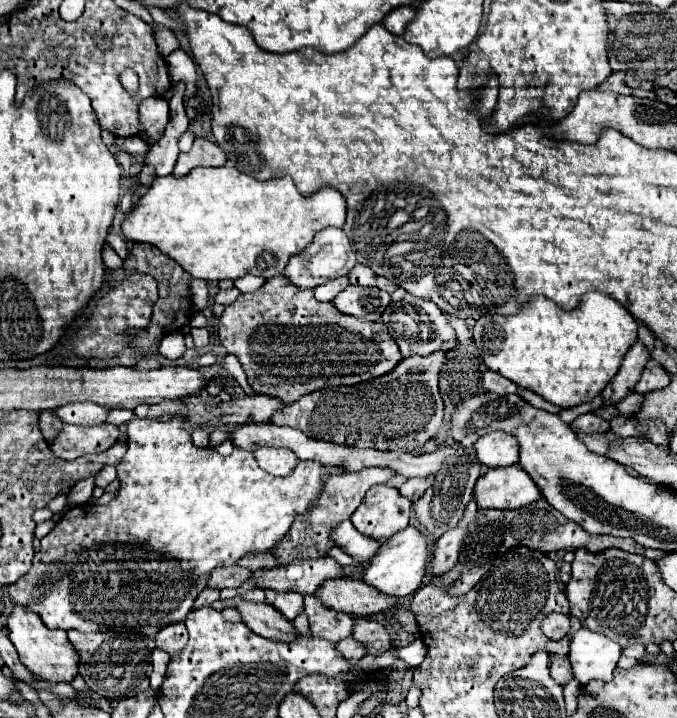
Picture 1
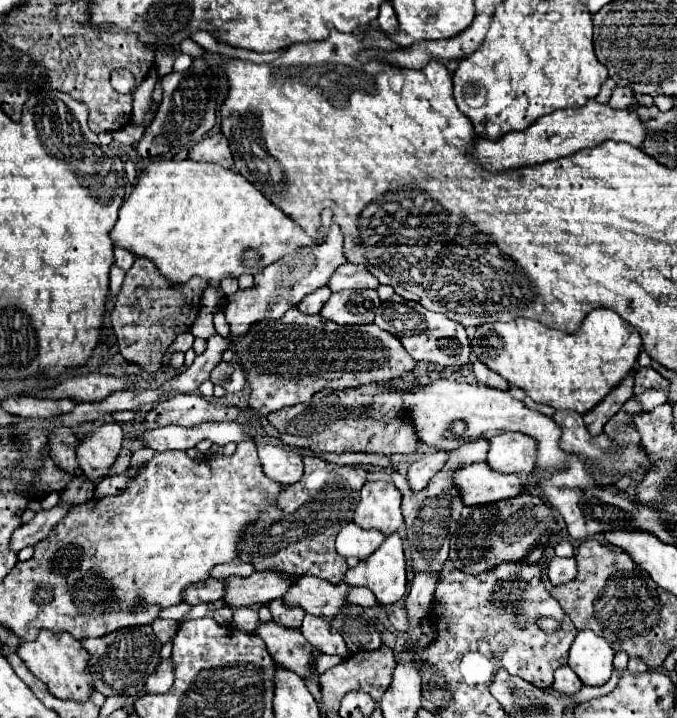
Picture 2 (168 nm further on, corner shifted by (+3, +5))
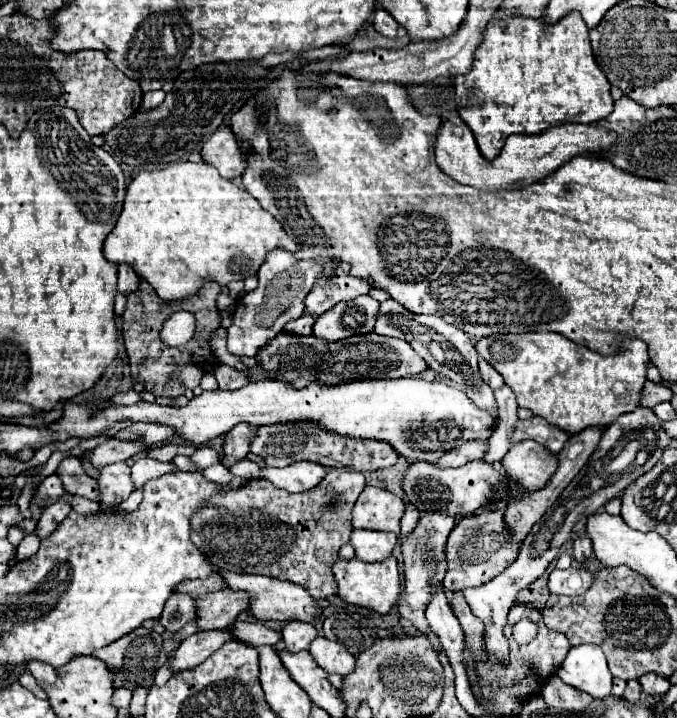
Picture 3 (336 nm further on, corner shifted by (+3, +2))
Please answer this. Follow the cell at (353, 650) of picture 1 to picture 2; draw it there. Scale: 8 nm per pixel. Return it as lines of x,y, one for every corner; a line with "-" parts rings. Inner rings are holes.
320,655
318,657
318,661
316,661
316,665
318,665
318,673
322,673
324,669
328,671
330,667
334,667
334,665
338,665
342,659
338,657
338,655

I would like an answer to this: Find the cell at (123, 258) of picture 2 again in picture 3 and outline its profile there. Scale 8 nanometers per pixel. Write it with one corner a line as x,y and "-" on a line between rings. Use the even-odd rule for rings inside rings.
120,264
118,266
118,290
122,292
122,294
128,294
128,292
132,292
136,286
138,286
138,276
136,276
136,272
128,266
128,264

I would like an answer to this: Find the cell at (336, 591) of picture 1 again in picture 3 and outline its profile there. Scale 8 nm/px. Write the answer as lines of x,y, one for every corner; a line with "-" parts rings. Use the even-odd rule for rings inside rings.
218,570
220,576
224,578
226,586
230,590
240,590
246,592
250,598
250,606
248,612
256,618
256,620
300,620
300,622
312,622
318,614
320,614
320,606
316,604
316,600
308,594
308,590
304,590
298,584
286,582
286,580
276,580
276,578
268,578
268,576
254,576
254,574
236,574
236,572
226,572
226,570

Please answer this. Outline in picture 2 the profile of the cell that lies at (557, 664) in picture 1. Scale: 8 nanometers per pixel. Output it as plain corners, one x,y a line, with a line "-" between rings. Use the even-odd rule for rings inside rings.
564,665
564,667
556,669
552,685
560,695
572,695
582,687
582,681
574,675
574,671
568,665

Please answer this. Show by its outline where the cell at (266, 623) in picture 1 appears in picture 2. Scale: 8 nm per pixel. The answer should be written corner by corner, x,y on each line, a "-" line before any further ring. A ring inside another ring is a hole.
260,621
256,635
264,639
268,651
280,667
290,669
300,677
310,675
312,647
298,629
280,627
276,621

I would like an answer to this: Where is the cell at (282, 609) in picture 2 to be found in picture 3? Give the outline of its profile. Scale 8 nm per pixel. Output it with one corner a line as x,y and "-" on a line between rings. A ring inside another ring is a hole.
288,622
286,628
282,630
282,638
284,638
284,644
290,652
300,652
300,650
308,650
312,638
316,638
318,632
312,624
306,624
306,622

